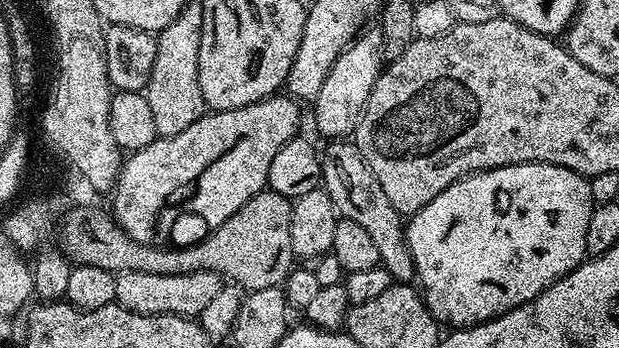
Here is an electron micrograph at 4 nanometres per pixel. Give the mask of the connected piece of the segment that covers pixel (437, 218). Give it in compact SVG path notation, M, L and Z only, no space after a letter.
M520 163L519 165L507 165L506 167L496 167L490 171L479 171L476 175L466 175L464 179L455 181L439 197L427 201L423 209L419 209L415 214L408 216L405 229L406 243L409 246L411 257L414 259L414 269L416 271L416 282L423 292L423 298L429 312L435 316L438 324L448 326L453 329L463 327L474 327L476 323L486 323L543 293L555 281L562 279L567 273L571 273L579 264L584 263L587 256L587 225L591 221L591 213L595 206L590 180L584 175L575 173L571 169L563 169L559 165L547 165L546 163Z

